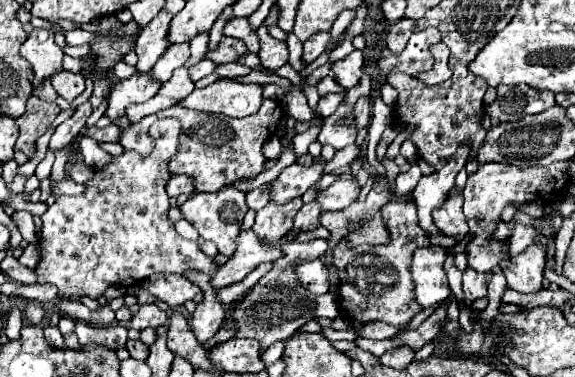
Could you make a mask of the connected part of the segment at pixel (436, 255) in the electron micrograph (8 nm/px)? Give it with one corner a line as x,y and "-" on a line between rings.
428,245
420,247
414,253
412,259
412,277
416,283
416,301
420,303
422,309
432,307
450,295
448,287
448,277
444,273
444,259
446,259
446,249
438,245

